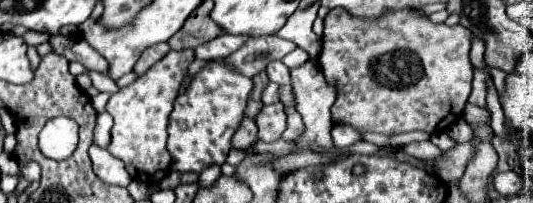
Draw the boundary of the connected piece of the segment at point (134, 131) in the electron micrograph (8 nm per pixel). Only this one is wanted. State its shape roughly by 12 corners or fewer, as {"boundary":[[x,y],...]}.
{"boundary":[[169,50],[107,102],[133,180],[169,174],[167,118],[195,60]]}

